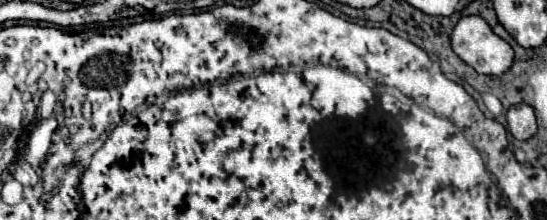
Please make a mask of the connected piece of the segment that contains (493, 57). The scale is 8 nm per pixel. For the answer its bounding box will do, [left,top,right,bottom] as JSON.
[451,16,513,76]

